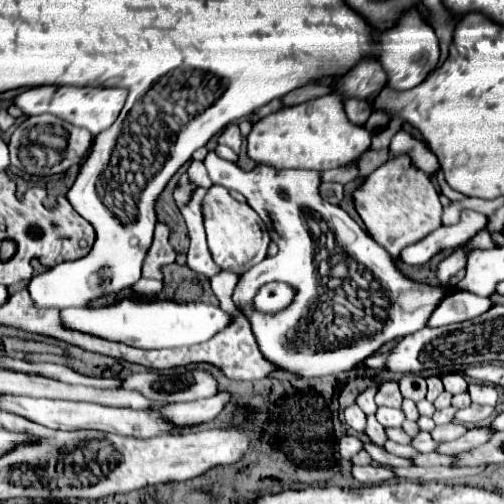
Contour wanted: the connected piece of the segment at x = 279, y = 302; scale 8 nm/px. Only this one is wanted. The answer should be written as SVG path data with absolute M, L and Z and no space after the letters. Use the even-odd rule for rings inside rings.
M267 283L257 293L257 309L259 311L281 311L281 307L293 301L293 287L287 283Z

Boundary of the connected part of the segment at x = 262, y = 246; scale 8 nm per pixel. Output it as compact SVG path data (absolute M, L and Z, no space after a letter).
M211 185L205 199L203 199L203 217L205 217L205 231L207 231L207 245L211 251L213 261L227 271L237 275L245 273L253 267L253 259L259 255L259 261L267 255L269 233L261 217L247 205L239 203L229 195L229 191L221 185Z

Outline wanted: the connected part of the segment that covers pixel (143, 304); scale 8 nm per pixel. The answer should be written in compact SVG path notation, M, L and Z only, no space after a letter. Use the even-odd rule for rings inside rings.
M121 299L109 307L87 307L87 309L65 309L61 311L63 327L97 335L101 339L125 343L139 349L173 349L189 347L211 339L225 323L229 315L215 305L207 303L179 303L179 301L161 301L161 299Z

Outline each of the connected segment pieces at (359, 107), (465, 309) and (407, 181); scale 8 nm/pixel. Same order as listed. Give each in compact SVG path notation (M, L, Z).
M349 99L349 101L345 101L345 113L347 113L347 117L351 119L353 125L365 125L365 121L371 115L371 107L369 107L367 101Z
M453 291L433 311L429 325L441 327L441 325L475 319L475 317L483 315L485 311L489 311L489 307L493 307L493 301L489 297L479 297L469 291Z
M395 155L379 169L375 169L353 193L353 199L355 209L367 227L367 233L381 247L385 247L385 251L389 251L393 259L397 259L407 245L421 241L441 225L443 207L439 193L433 187L429 175L425 175L411 163L409 155Z

